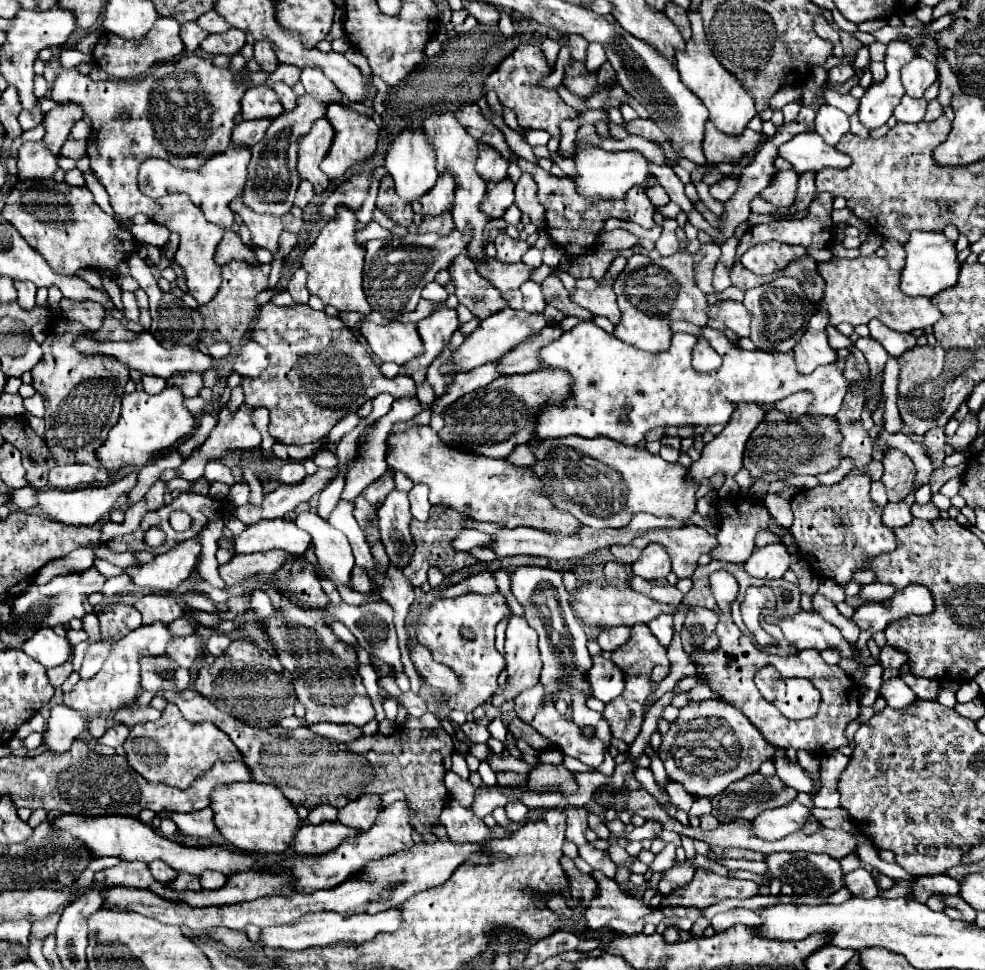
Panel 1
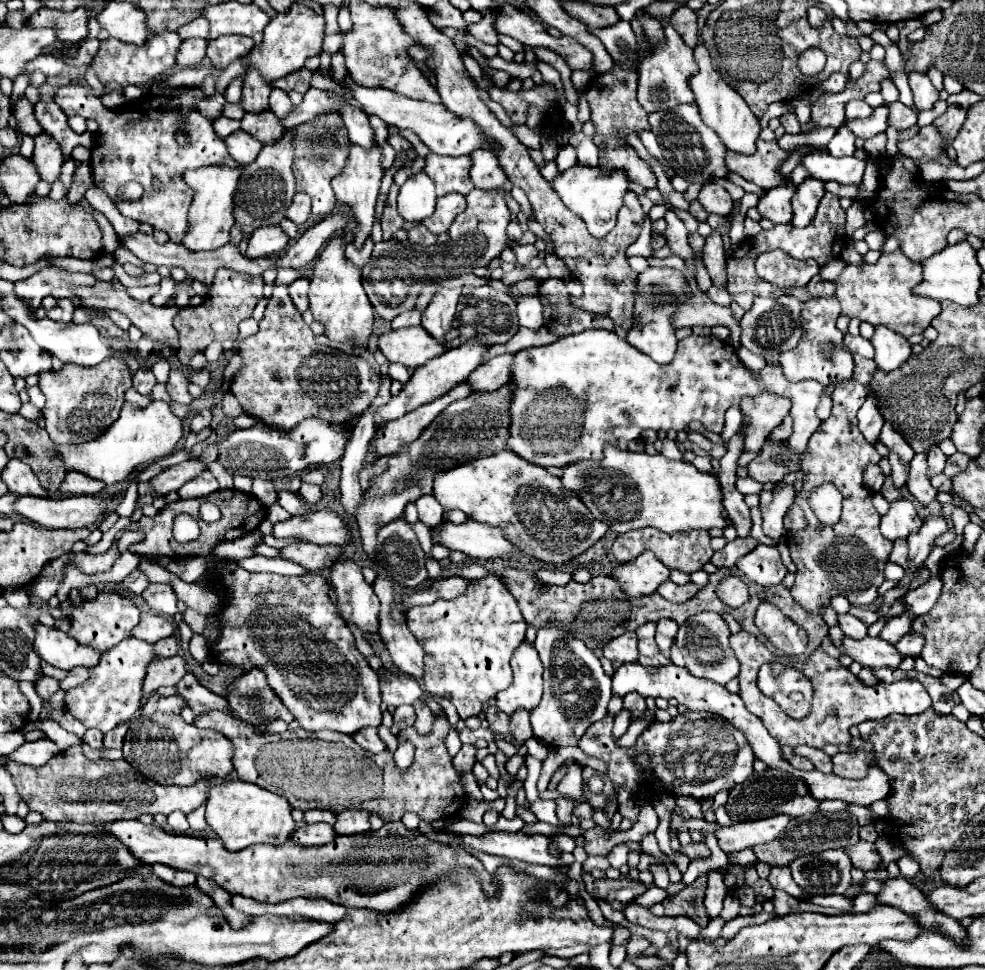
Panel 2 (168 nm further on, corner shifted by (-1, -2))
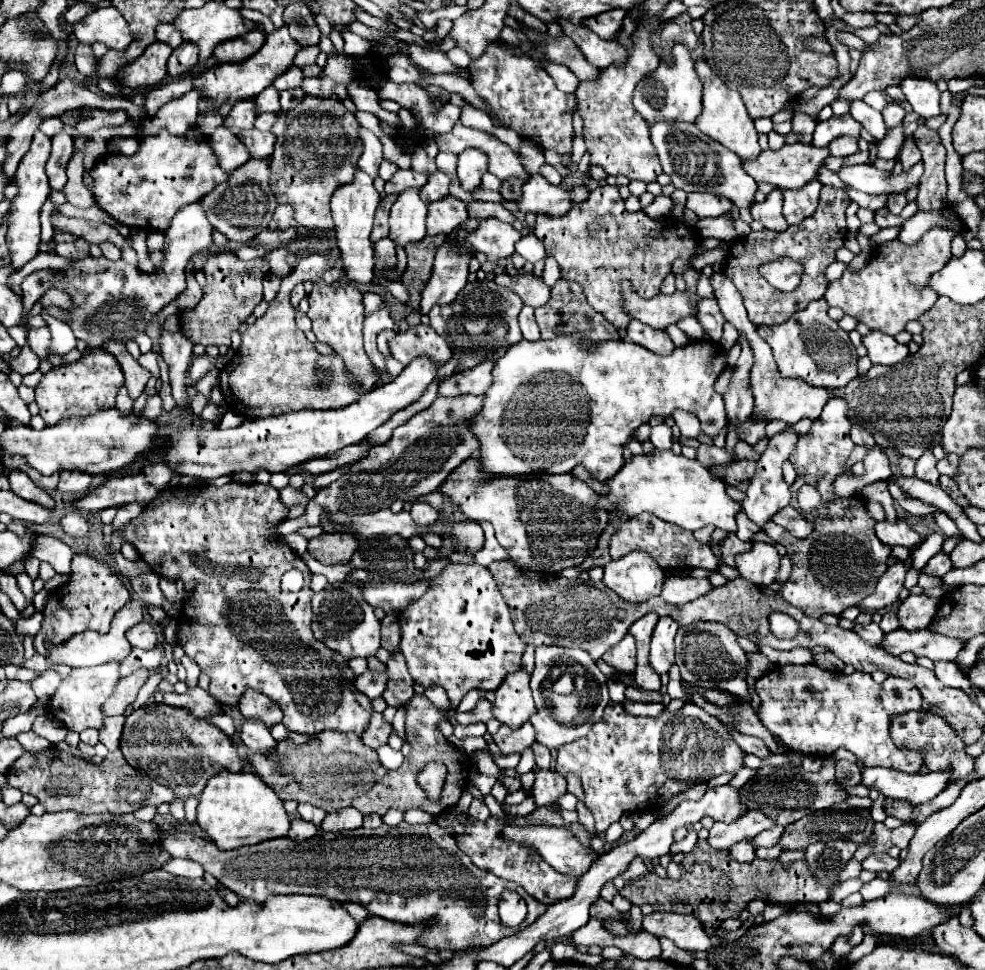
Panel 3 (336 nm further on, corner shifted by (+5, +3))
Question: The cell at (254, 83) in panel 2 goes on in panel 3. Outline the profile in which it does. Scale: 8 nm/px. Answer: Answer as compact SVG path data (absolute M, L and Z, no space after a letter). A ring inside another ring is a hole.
M240 99L234 103L230 115L224 119L224 125L238 135L242 129L250 129L254 125L254 119L256 119L254 99Z

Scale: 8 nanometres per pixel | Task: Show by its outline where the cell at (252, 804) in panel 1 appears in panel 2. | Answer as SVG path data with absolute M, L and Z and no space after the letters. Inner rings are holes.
M242 780L214 784L206 800L206 822L230 852L238 852L252 844L284 844L296 828L290 812L292 808L284 796L272 794L256 784Z

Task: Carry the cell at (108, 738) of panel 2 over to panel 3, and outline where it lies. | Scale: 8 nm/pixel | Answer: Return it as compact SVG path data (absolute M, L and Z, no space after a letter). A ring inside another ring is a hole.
M124 715L118 717L106 717L106 723L100 727L100 743L108 747L108 751L116 751L122 735L122 725L124 725Z

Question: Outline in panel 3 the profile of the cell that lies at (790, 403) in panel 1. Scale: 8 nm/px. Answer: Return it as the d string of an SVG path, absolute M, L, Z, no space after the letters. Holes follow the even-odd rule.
M766 421L762 423L744 423L742 425L742 441L746 443L758 443L760 439L766 439Z

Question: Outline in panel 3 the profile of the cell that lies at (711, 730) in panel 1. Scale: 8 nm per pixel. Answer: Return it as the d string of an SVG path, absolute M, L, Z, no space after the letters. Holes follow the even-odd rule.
M608 703L604 717L594 723L586 737L558 749L556 771L564 777L570 773L580 777L586 795L586 807L596 819L598 833L604 833L610 823L620 819L624 811L658 809L666 799L690 789L692 785L706 783L722 773L740 771L744 767L744 755L746 753L736 745L726 725L716 717L710 717L702 707L694 703L686 703L678 713L670 713L666 709L658 717L632 717L624 713L622 705Z

